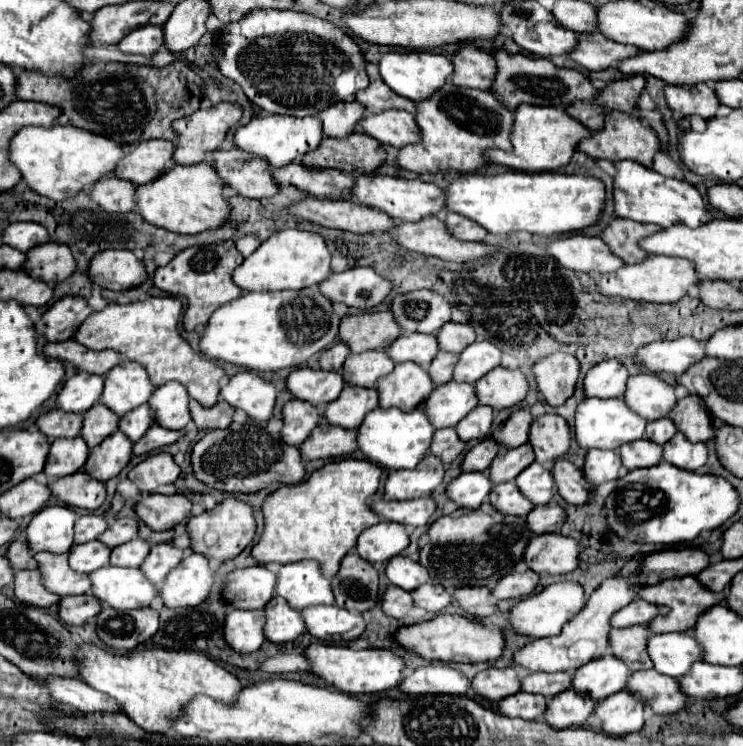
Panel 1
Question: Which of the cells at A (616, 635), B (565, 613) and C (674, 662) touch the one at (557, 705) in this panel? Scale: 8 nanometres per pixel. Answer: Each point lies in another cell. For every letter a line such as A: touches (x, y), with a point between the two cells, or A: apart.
A: apart
B: apart
C: apart

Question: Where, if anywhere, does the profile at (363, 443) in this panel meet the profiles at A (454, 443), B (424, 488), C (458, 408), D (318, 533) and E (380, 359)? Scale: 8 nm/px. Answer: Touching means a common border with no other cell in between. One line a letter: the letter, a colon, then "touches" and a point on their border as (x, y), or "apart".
A: touches (430, 441)
B: touches (411, 468)
C: touches (428, 418)
D: touches (374, 462)
E: apart

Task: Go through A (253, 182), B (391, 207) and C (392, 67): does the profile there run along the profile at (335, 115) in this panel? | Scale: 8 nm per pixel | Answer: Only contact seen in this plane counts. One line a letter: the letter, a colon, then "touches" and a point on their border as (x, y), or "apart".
A: apart
B: apart
C: apart

